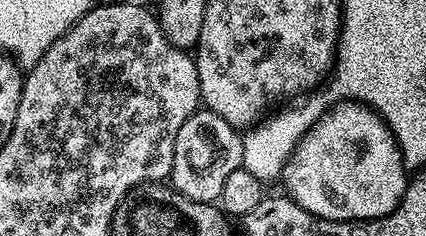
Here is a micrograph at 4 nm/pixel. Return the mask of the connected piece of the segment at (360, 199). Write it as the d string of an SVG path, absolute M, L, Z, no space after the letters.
M342 100L328 108L323 119L318 120L301 138L301 142L295 148L295 153L289 158L287 165L283 167L281 184L287 187L284 188L286 195L297 201L305 210L309 210L309 214L314 216L320 216L326 220L376 220L382 216L387 216L401 202L401 198L407 189L408 179L409 172L404 165L399 144L389 130L387 123L369 105L359 104L356 100Z

